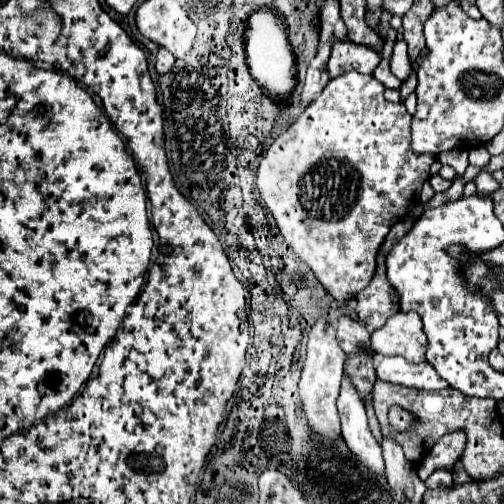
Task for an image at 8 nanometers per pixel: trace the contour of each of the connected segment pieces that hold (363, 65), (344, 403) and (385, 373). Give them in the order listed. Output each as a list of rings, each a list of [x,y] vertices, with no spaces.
[[[336,42],[332,46],[326,72],[330,74],[330,78],[338,78],[350,70],[358,70],[362,74],[372,74],[374,68],[378,66],[378,62],[380,62],[380,56],[362,44]]]
[[[344,376],[344,380],[342,380],[342,390],[340,390],[340,398],[338,398],[338,412],[340,412],[340,422],[342,422],[342,436],[344,436],[350,452],[374,476],[384,480],[382,448],[368,428],[364,404],[362,404],[358,390],[352,386],[348,376]]]
[[[402,356],[382,358],[376,368],[378,378],[394,384],[402,384],[418,390],[442,390],[446,388],[446,380],[438,378],[436,370],[428,362],[410,364]]]

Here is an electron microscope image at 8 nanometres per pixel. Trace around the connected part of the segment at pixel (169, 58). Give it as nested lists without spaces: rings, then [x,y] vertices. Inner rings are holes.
[[[158,50],[158,54],[156,54],[156,72],[162,76],[168,70],[172,70],[172,66],[174,66],[174,56],[168,50]]]

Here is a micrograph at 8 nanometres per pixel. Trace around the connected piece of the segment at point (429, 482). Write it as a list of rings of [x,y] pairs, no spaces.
[[[438,468],[430,474],[430,478],[424,480],[428,488],[432,486],[452,486],[452,470],[450,468]]]

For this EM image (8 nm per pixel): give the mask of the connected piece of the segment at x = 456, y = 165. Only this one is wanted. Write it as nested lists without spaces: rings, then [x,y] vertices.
[[[456,148],[442,152],[437,158],[442,165],[452,166],[458,175],[463,175],[469,166],[468,150],[466,148]]]

